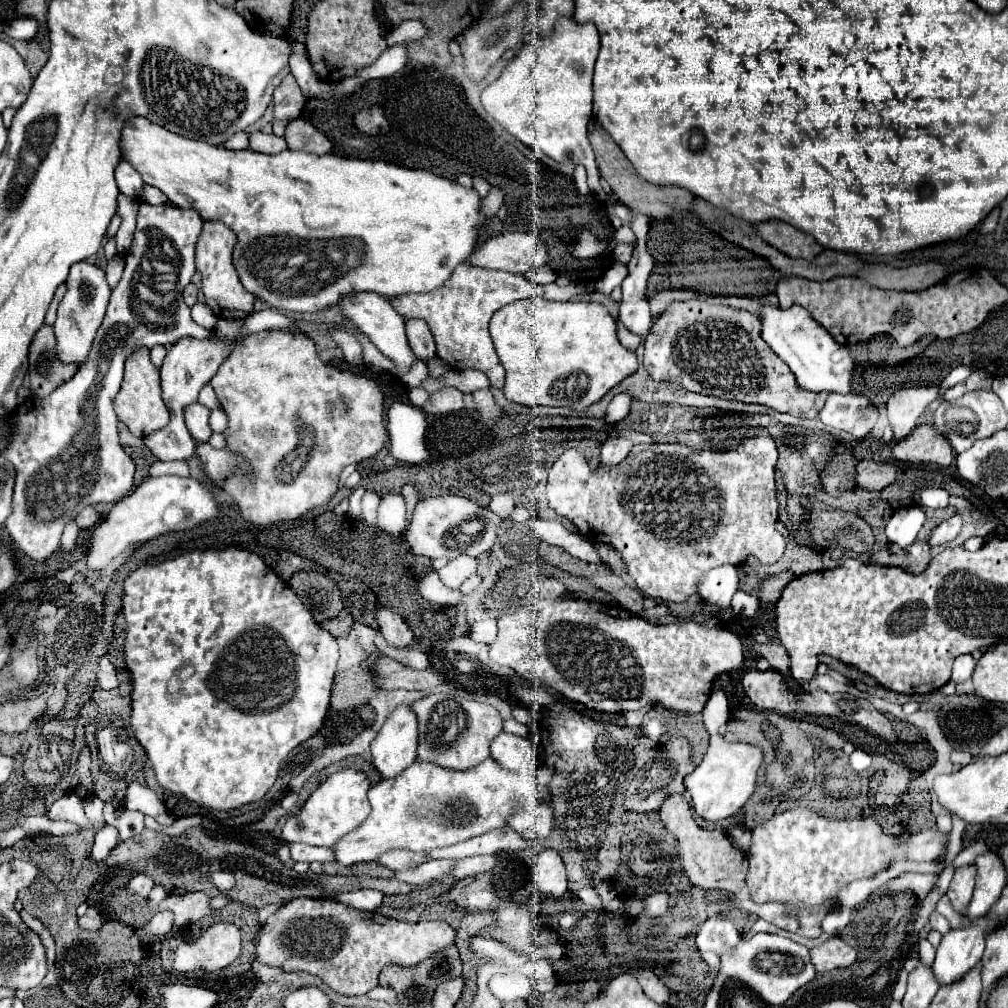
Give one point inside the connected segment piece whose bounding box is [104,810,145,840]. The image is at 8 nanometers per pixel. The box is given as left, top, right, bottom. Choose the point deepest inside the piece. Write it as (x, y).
(129, 822)

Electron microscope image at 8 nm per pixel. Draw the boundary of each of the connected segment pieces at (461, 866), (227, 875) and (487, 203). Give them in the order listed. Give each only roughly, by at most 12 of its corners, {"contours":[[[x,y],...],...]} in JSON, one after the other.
{"contours":[[[496,855],[456,861],[450,877],[466,879],[484,873],[498,863]],[[214,871],[212,885],[228,893],[236,885],[232,871]],[[498,187],[490,189],[490,195],[482,199],[486,219],[494,217],[504,203]]]}

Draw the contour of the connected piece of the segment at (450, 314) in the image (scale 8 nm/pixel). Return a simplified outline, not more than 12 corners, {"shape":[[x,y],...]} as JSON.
{"shape":[[460,263],[446,285],[390,299],[422,317],[436,355],[504,387],[488,323],[518,299],[570,301],[580,283]]}

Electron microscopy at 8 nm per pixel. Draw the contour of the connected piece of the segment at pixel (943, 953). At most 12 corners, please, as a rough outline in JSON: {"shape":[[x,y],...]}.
{"shape":[[986,915],[950,929],[936,949],[940,985],[964,977],[1000,923]]}

